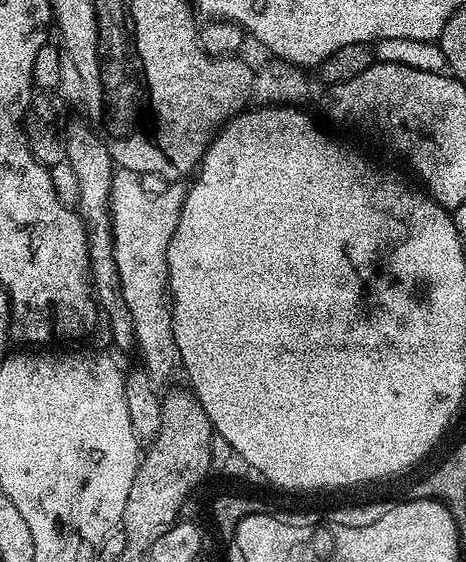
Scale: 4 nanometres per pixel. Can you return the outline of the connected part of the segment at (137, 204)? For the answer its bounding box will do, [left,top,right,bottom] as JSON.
[110,169,187,381]

